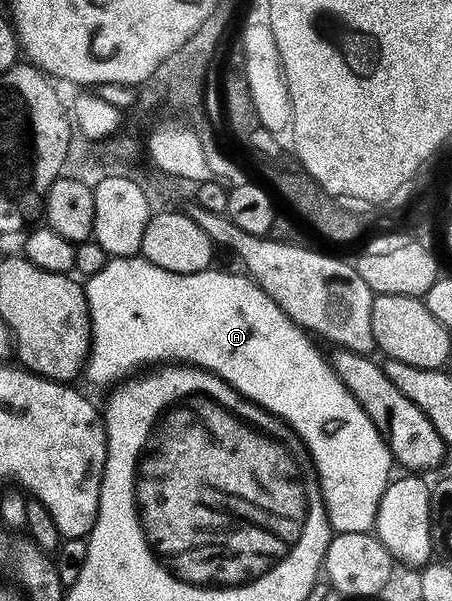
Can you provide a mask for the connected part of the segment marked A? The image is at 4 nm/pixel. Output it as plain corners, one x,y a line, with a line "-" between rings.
142,255
116,256
108,259
100,272
90,273
85,280
85,291
87,293
87,305
91,315
91,354
87,357
85,365
85,376
88,376
95,384
107,384
114,386
124,378
146,369
148,366
163,366
168,362
178,362
184,366
192,368
201,368
204,372
214,372
215,375
236,388
246,400
251,400
260,407
266,407
272,414
281,414
282,419
290,423
292,429
295,429
296,435
302,440
307,454
311,458
316,475
319,477
319,489
323,494
323,505
327,510
327,520
336,533
340,532
371,532
375,527
377,518
378,503
381,502
381,496
393,473
393,457
391,451
387,449
387,443
383,441
383,436
373,426
369,414
361,410
357,398
349,394
349,390
341,382
341,378
331,369
330,359
326,355
315,349
316,341
304,329
295,324
285,313
280,310
265,294
265,290
260,288
254,280
246,275
238,276
235,272
215,272
208,270
205,272
194,272
193,274
177,274
176,272
166,272
161,270
161,266
153,266
153,262
143,259

